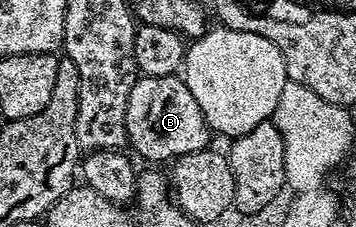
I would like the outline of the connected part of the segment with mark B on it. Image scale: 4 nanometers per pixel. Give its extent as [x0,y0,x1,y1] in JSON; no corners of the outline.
[125,74,213,165]

